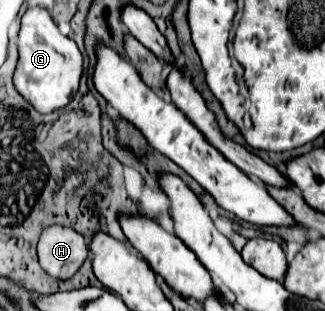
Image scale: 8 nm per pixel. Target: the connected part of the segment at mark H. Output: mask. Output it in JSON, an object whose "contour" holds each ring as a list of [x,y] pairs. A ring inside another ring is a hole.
{"contour":[[[48,227],[40,237],[38,257],[50,277],[72,279],[88,257],[88,243],[68,227]]]}

